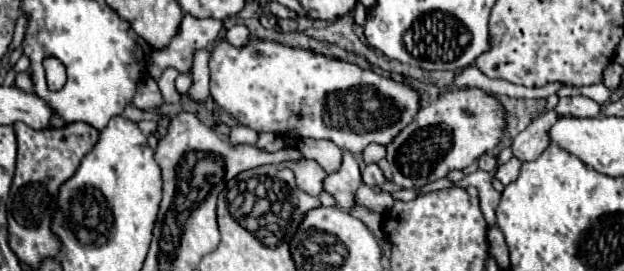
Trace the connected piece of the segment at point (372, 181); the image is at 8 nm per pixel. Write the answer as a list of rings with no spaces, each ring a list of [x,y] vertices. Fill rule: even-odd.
[[[370,163],[366,165],[364,173],[362,173],[362,181],[368,185],[368,187],[376,187],[376,185],[384,185],[384,175],[380,171],[380,167],[376,163]]]

